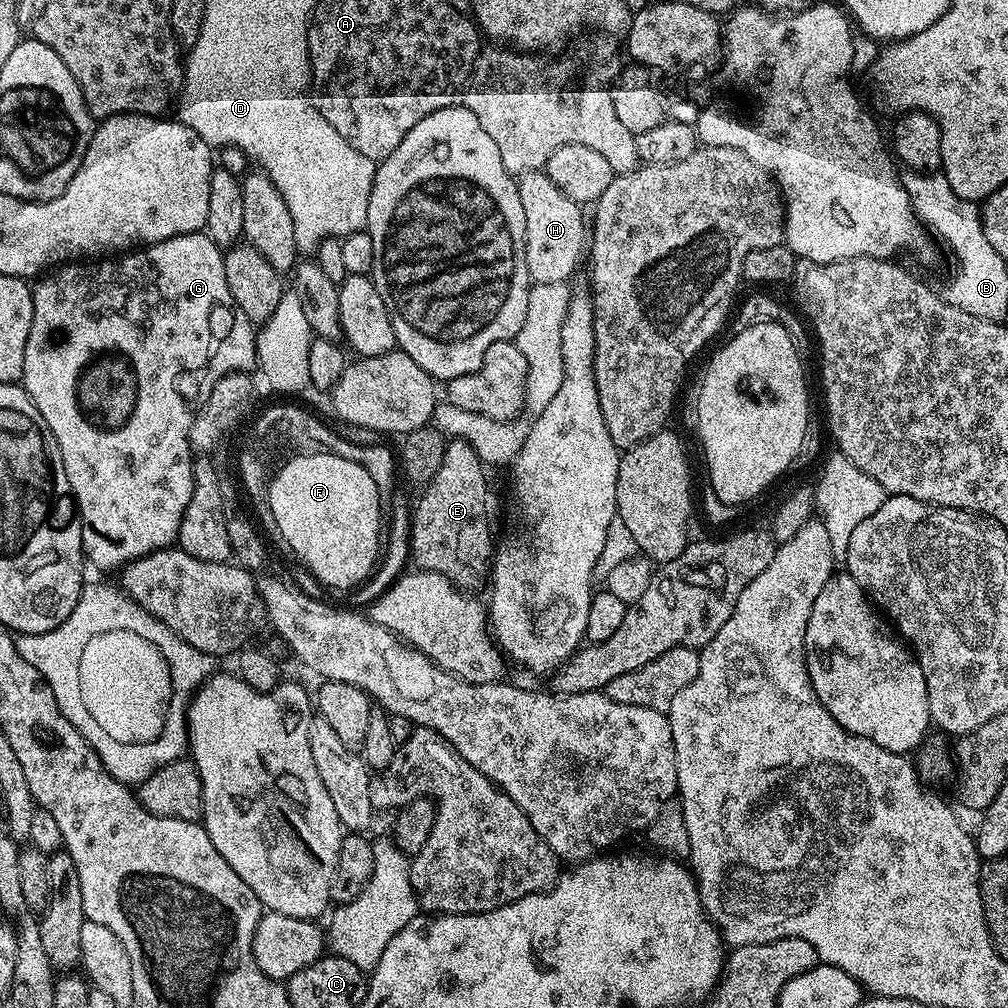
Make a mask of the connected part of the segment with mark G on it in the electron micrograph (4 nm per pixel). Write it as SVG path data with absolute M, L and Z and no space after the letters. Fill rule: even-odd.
M202 231L178 234L174 238L166 238L157 244L144 246L115 258L104 258L99 262L68 262L35 281L32 301L34 318L30 326L30 338L26 342L22 387L34 402L34 406L38 406L46 426L58 442L62 466L66 470L66 478L70 482L72 498L76 502L82 526L82 546L87 563L91 567L93 564L96 568L120 570L125 564L132 564L151 552L173 547L180 535L186 506L190 502L196 481L192 476L194 445L190 439L194 413L201 404L208 403L208 396L223 376L228 376L231 372L248 372L258 364L257 333L246 314L238 310L230 294L230 286L226 286L224 252L209 238L207 231Z

